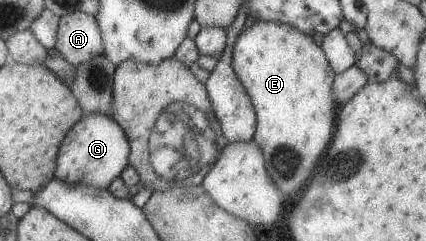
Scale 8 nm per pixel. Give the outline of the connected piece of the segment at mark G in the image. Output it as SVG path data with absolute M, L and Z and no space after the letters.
M83 113L83 117L67 131L56 161L55 178L65 183L93 185L108 189L113 179L121 176L129 164L130 144L123 129L106 114Z

